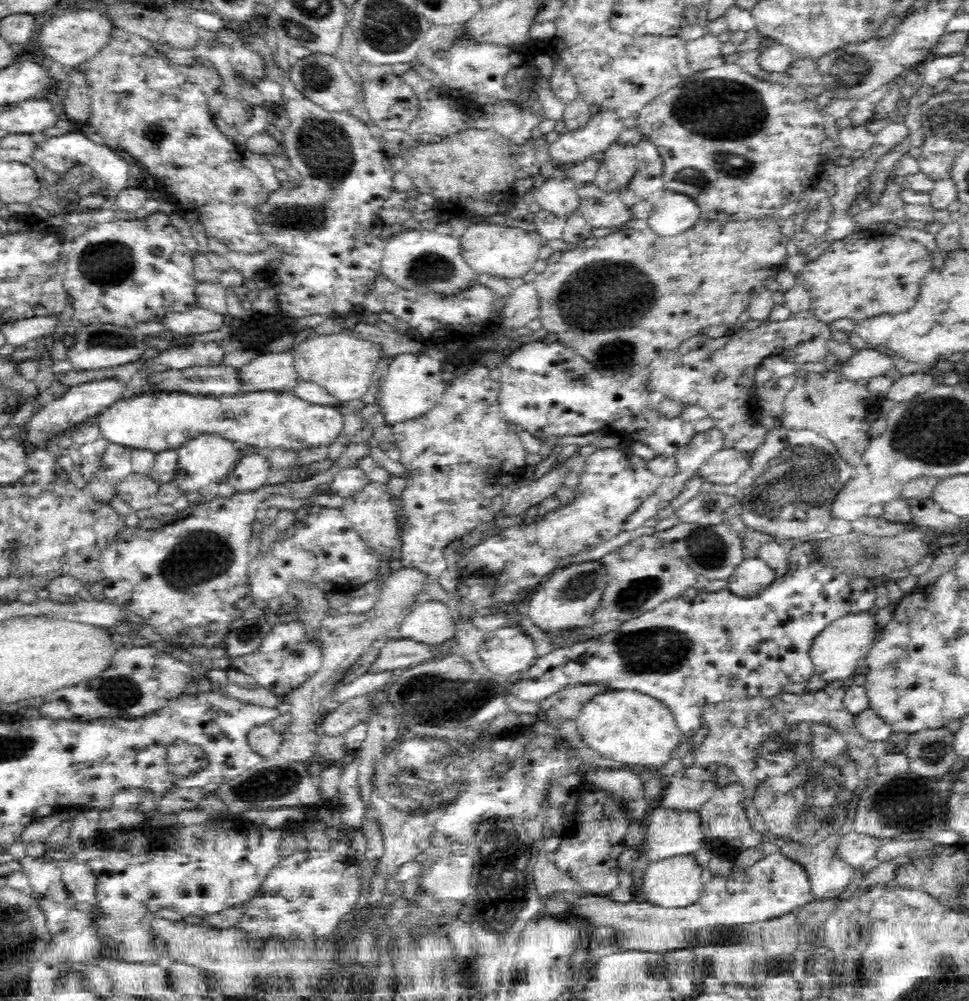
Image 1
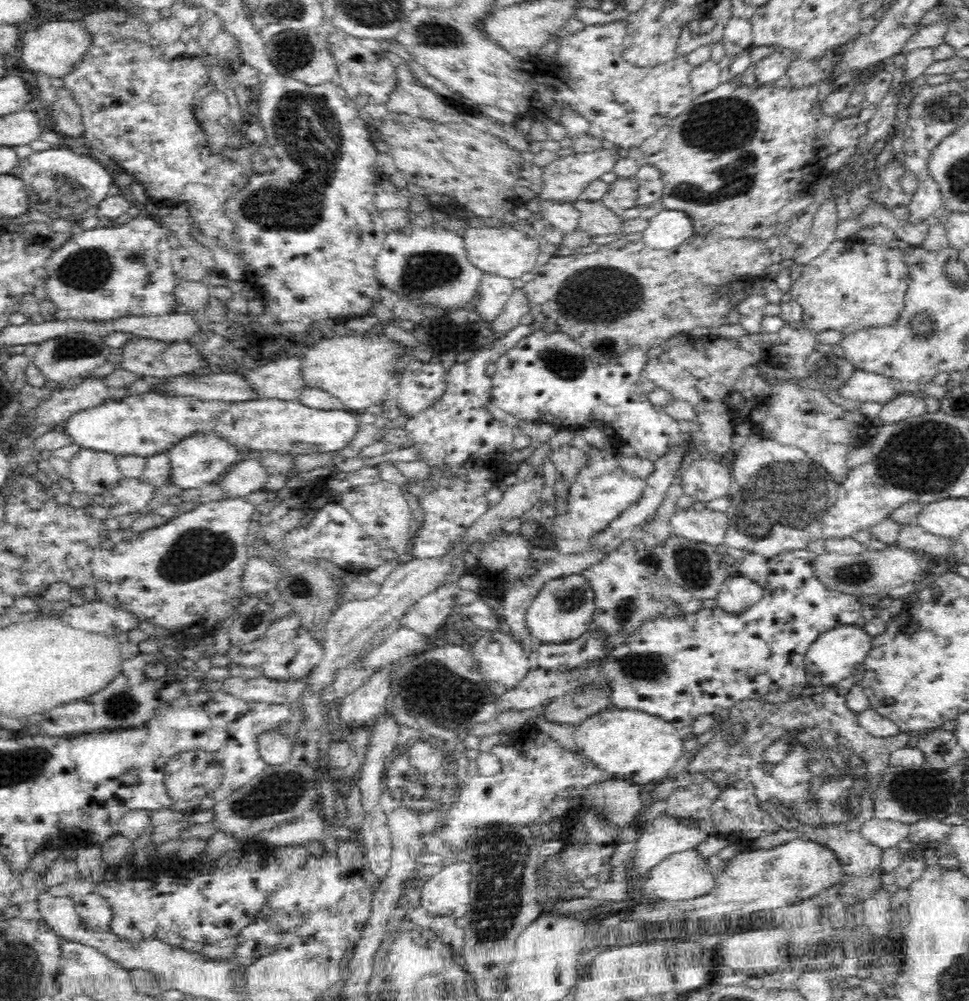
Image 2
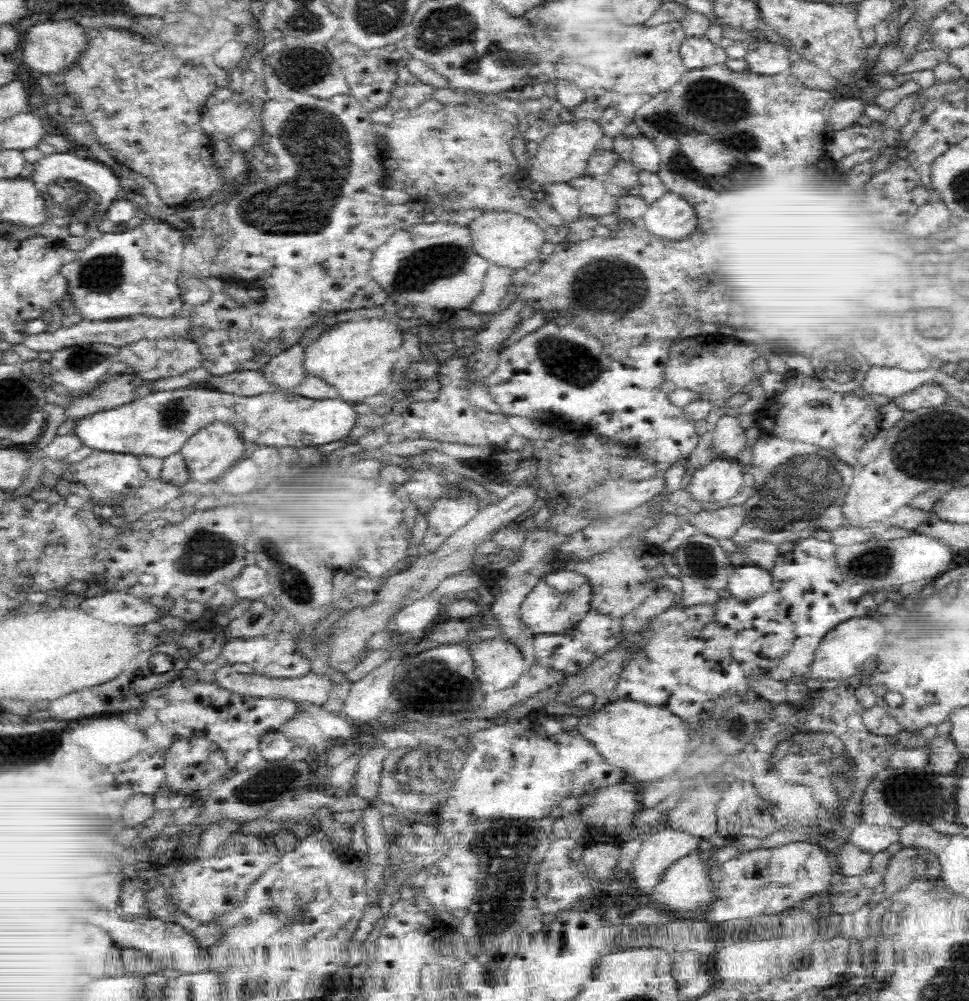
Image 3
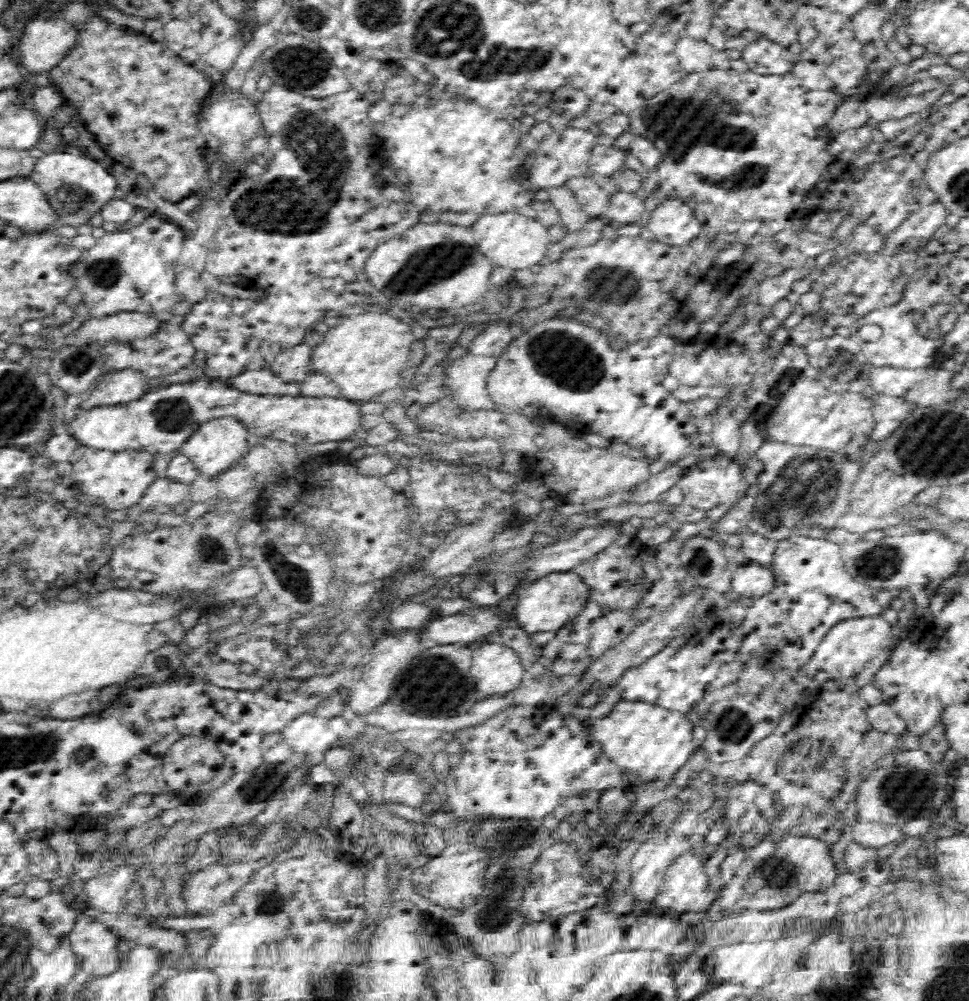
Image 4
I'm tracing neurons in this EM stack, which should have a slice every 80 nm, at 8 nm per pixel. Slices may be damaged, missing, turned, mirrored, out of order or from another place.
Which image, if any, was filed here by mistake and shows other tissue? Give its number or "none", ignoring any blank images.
none

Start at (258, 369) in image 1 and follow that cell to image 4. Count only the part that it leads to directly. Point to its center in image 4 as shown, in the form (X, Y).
(295, 364)

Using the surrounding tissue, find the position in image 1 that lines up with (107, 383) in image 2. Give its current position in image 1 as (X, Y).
(130, 376)

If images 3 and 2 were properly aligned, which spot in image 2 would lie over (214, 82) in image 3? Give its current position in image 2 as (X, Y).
(204, 73)

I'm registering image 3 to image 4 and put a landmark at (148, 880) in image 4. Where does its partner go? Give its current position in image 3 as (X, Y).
(148, 880)

